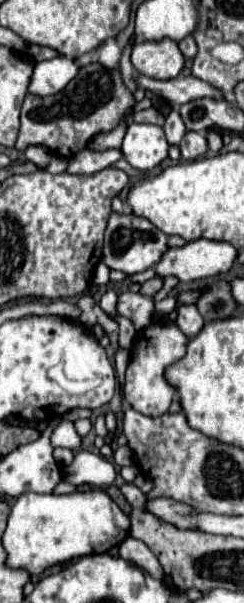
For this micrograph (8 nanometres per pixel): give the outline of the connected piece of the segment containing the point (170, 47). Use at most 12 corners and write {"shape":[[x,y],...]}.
{"shape":[[172,39],[132,47],[132,65],[154,79],[174,79],[184,55]]}

